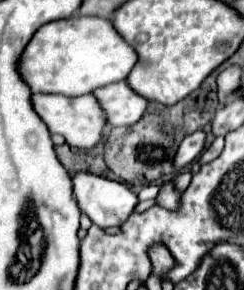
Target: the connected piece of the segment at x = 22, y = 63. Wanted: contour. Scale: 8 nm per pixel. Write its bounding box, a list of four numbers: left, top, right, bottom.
[19,16,135,96]

